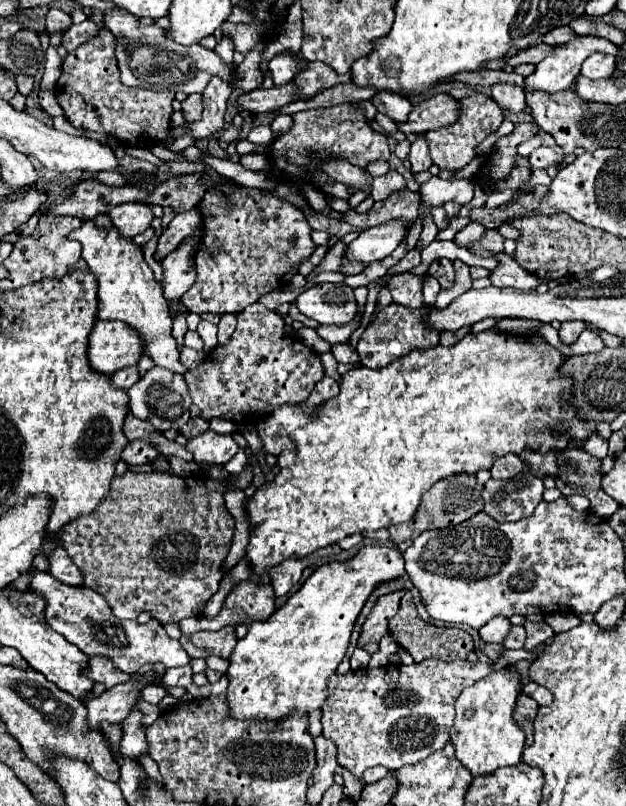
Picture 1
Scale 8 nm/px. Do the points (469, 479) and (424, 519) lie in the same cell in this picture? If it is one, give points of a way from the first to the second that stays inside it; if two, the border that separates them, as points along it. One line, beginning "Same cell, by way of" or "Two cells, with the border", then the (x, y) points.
Same cell, by way of (442, 495)

